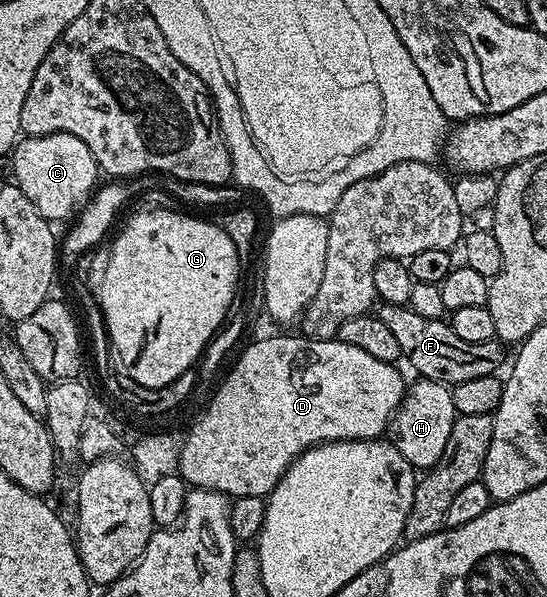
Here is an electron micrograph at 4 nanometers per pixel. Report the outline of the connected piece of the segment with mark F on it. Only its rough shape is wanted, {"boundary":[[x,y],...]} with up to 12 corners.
{"boundary":[[381,303],[375,314],[420,378],[494,374],[500,342],[463,341],[444,318]]}

